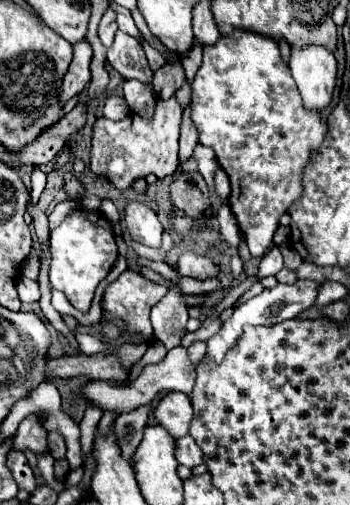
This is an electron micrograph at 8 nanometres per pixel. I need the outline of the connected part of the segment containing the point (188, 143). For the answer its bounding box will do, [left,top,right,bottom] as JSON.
[179,105,197,161]

